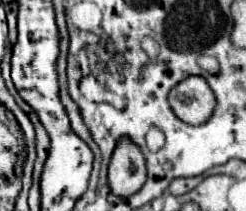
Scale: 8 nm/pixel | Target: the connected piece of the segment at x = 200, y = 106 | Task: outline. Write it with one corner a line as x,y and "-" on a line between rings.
189,76
169,92
169,106
179,120
199,126
213,114
215,96
205,78

